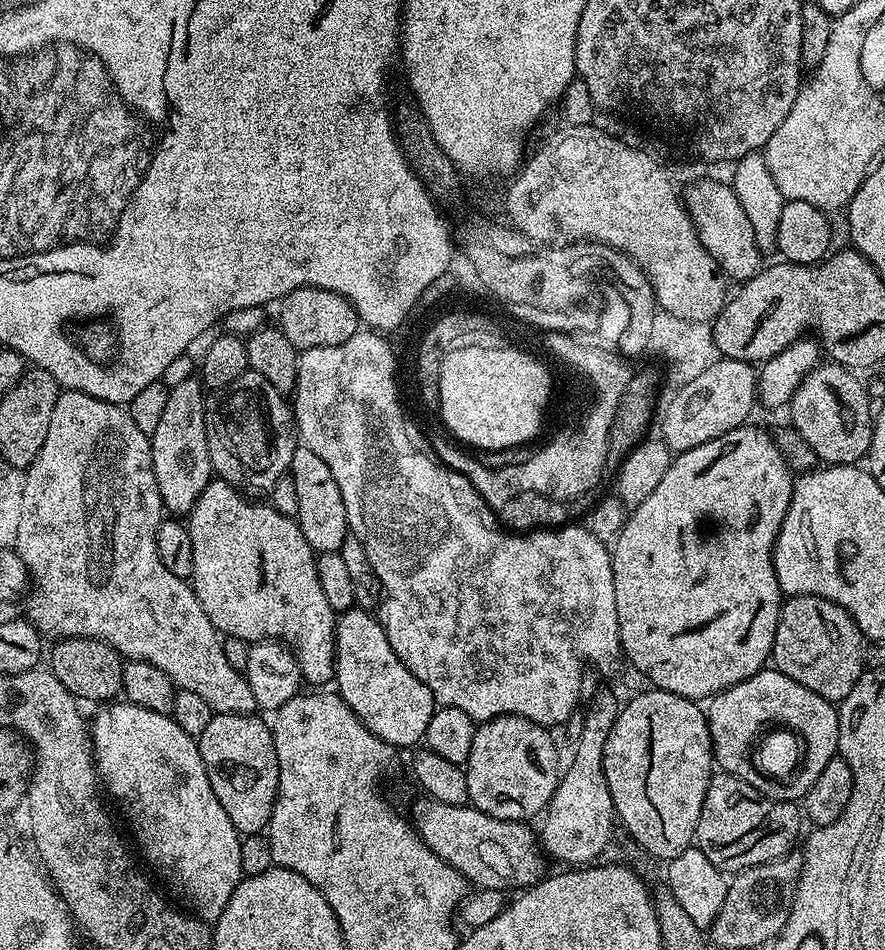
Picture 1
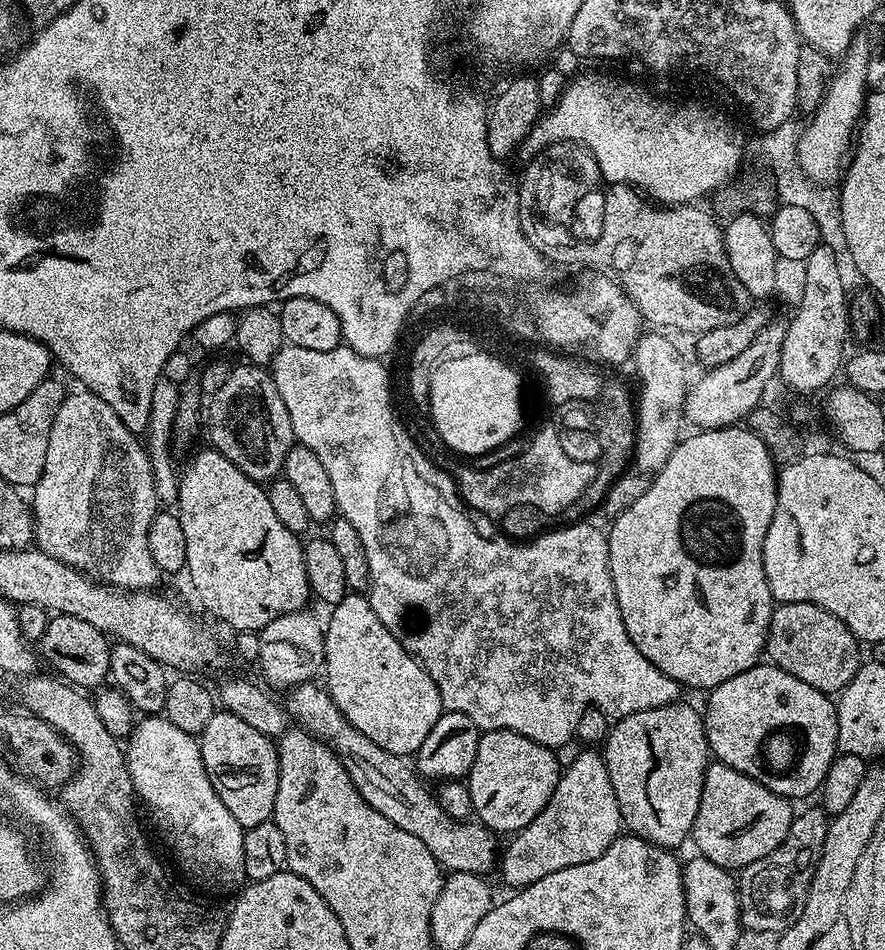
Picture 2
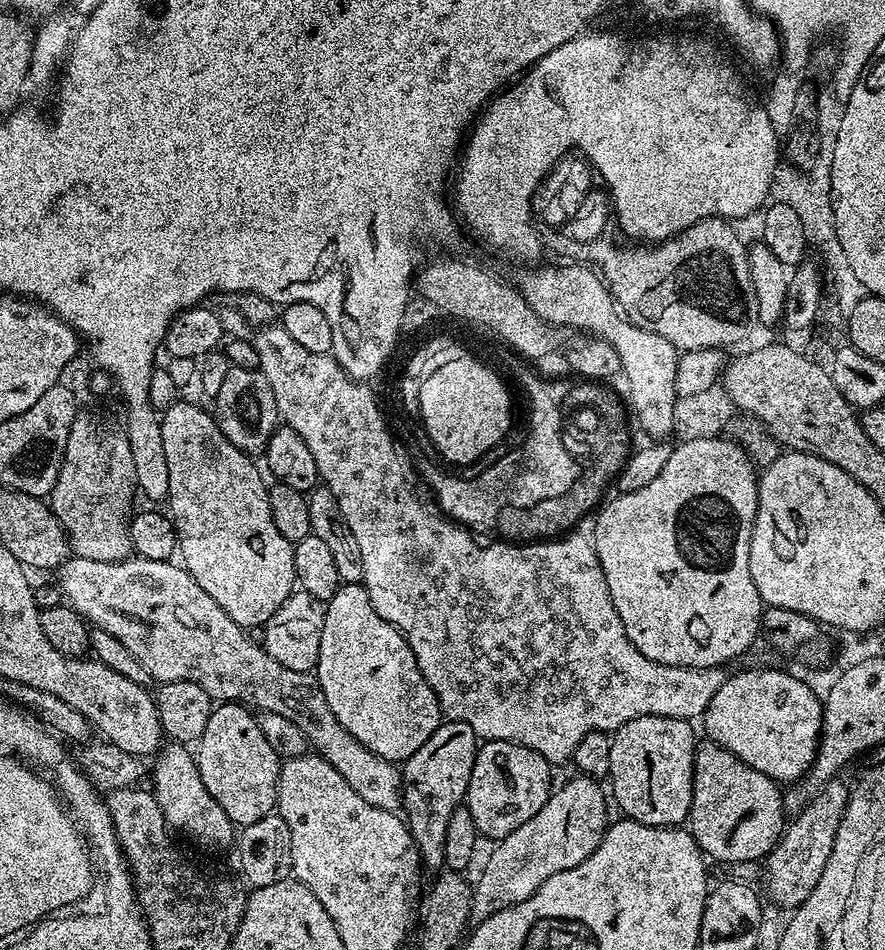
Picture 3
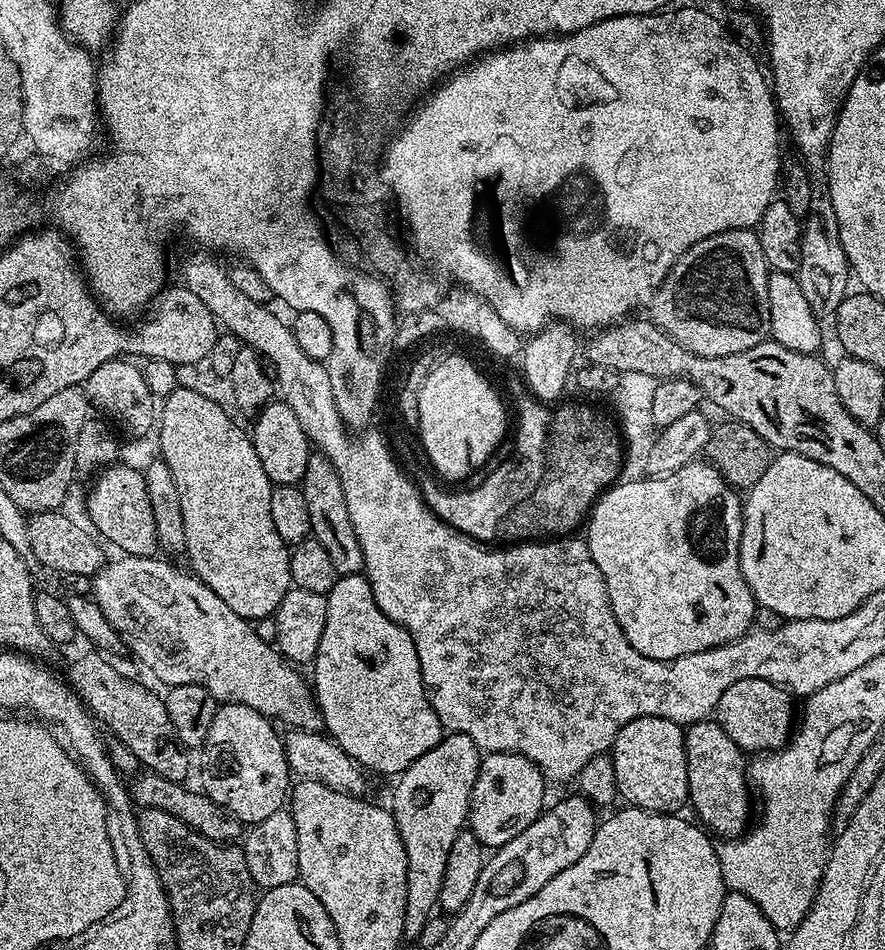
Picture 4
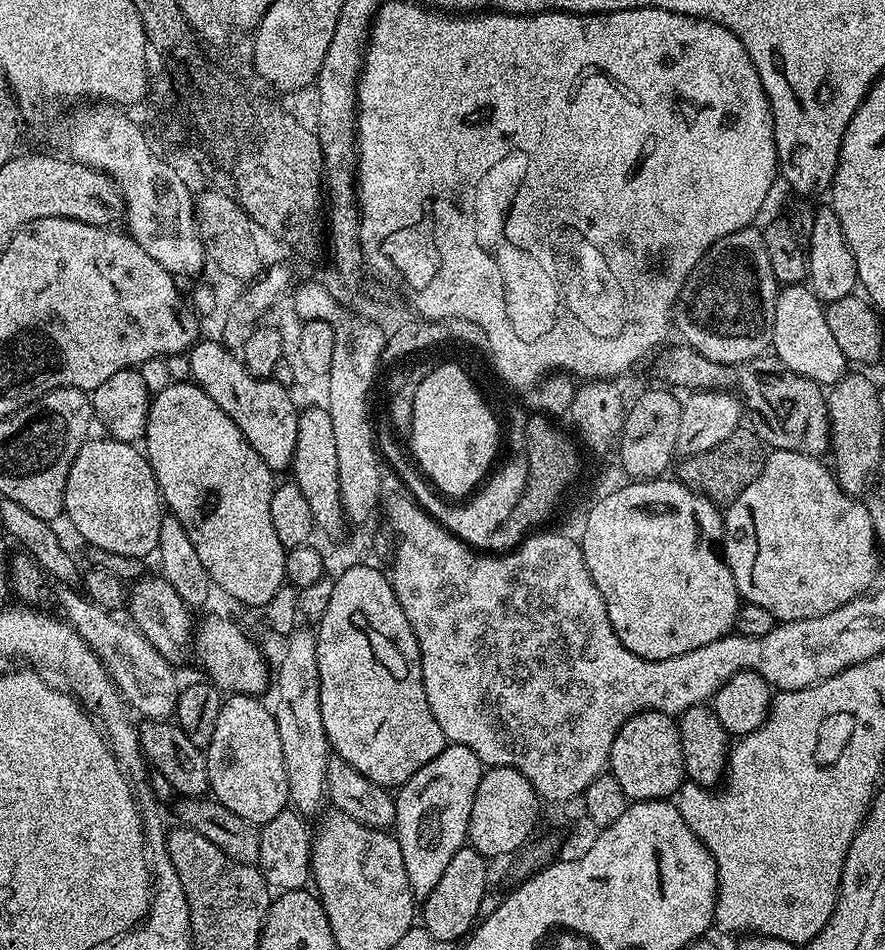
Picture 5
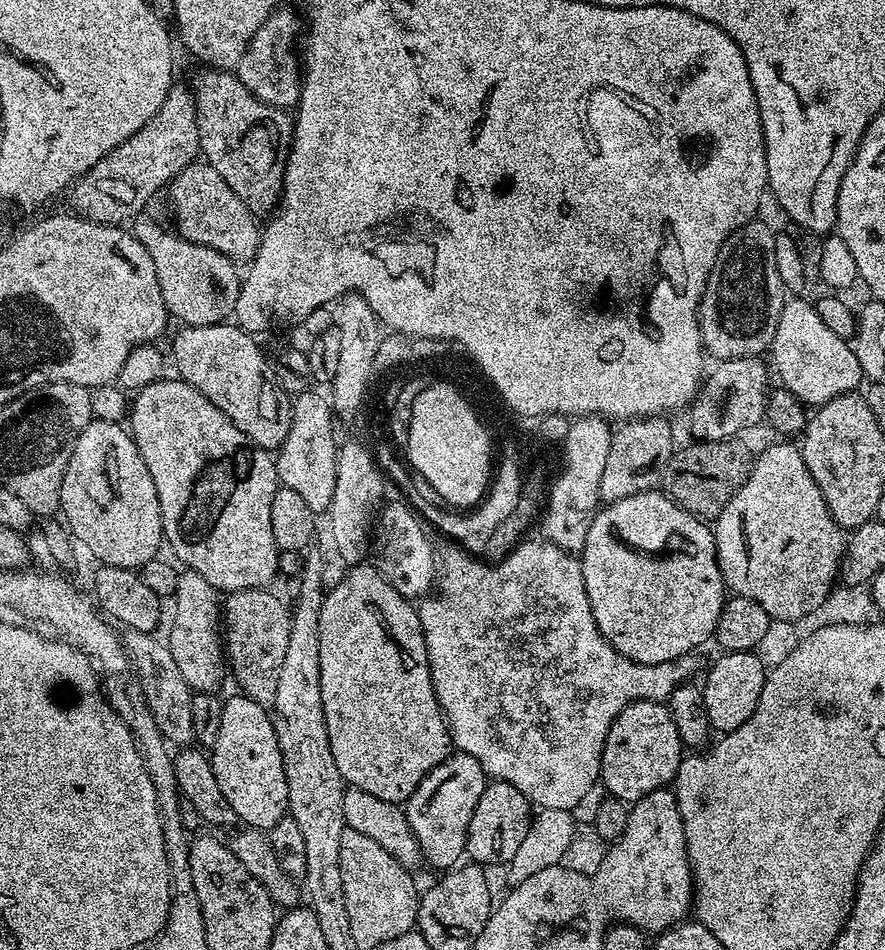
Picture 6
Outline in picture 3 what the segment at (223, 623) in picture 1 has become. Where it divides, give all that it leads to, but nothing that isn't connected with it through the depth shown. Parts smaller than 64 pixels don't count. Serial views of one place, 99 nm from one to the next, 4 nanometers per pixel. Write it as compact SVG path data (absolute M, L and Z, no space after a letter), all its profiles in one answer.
M183 398L163 409L160 416L162 450L166 450L166 466L170 470L170 490L166 501L166 512L176 528L178 556L189 574L234 618L242 629L264 625L290 598L297 587L294 574L294 545L274 526L270 518L268 501L269 485L264 484L260 472L249 453L238 450L218 426L215 415Z

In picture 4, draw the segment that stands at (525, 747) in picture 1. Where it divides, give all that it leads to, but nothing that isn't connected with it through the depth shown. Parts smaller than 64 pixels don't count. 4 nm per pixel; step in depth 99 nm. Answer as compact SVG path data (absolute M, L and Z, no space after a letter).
M490 752L481 759L478 778L472 791L472 806L467 827L482 842L485 849L501 848L510 838L518 838L530 822L540 817L546 807L544 801L546 778L540 768L525 756L509 752Z

